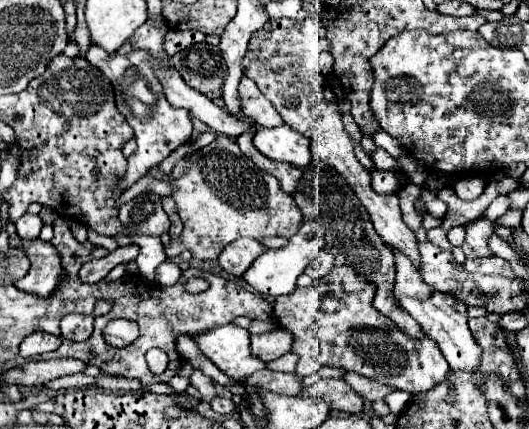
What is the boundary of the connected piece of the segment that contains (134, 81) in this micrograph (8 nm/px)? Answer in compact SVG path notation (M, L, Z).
M149 19L147 23L143 23L131 35L131 39L127 39L123 49L119 49L115 53L107 53L103 47L97 47L95 43L91 43L89 51L85 55L87 61L91 61L99 71L103 71L103 75L107 75L107 79L115 87L117 107L135 131L137 151L127 159L129 165L127 165L127 175L119 183L121 189L131 187L151 167L159 165L165 157L169 157L175 149L179 149L189 139L189 135L193 131L193 125L191 125L191 119L189 119L187 111L175 109L167 103L167 99L163 95L163 87L161 87L159 79L155 77L153 67L151 67L151 57L157 57L157 59L169 63L169 57L163 51L165 35L167 35L167 31L157 29L155 23Z

